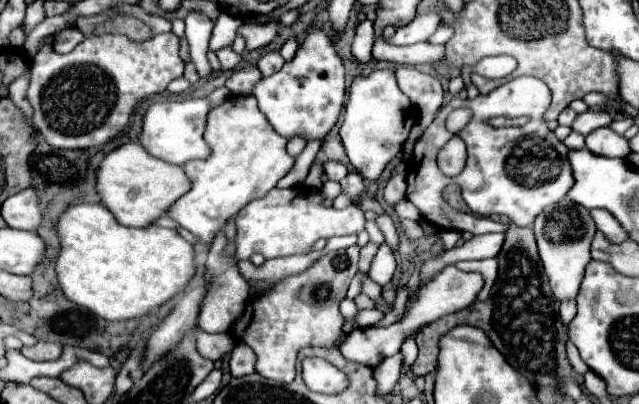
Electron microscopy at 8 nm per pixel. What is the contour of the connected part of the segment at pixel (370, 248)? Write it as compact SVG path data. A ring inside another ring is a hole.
M368 242L368 244L360 250L360 272L368 272L370 262L372 262L372 258L374 258L376 250L378 250L378 246L372 244L372 242Z

